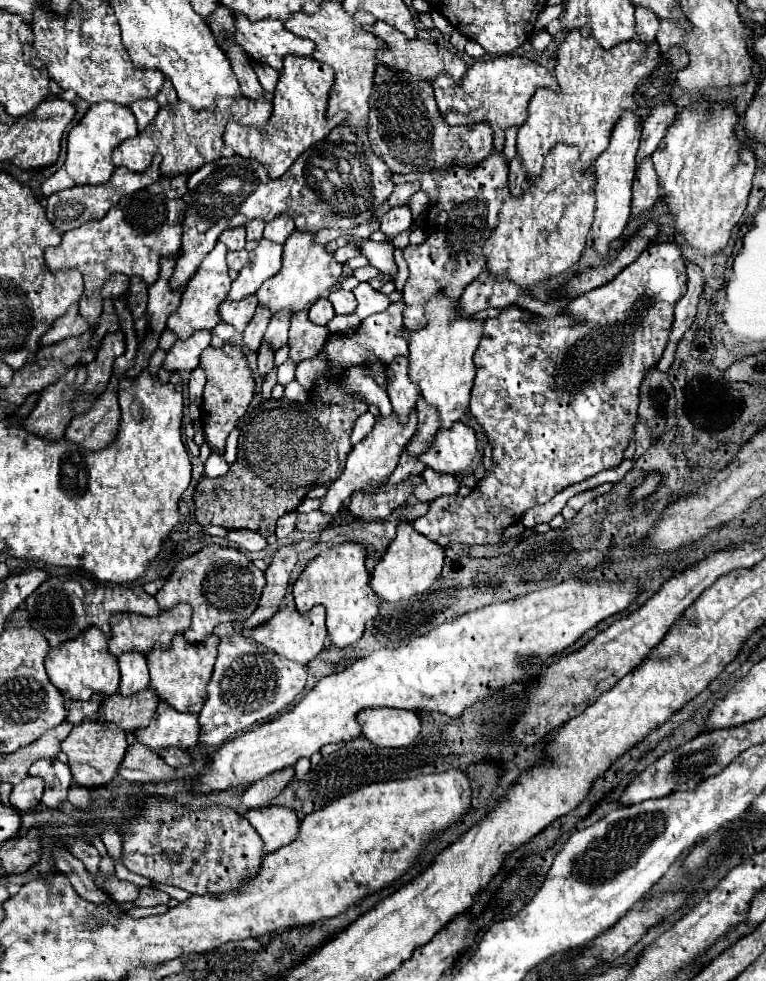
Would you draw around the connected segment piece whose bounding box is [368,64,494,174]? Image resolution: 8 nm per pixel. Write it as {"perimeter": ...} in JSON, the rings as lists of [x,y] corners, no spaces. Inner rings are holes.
{"perimeter":[[[378,64],[374,70],[374,88],[368,104],[370,146],[396,174],[426,172],[430,170],[428,162],[434,162],[436,168],[450,162],[464,162],[472,168],[494,152],[490,124],[478,122],[478,126],[446,126],[436,106],[432,84],[414,78],[412,74],[398,74],[398,70],[390,70],[386,64]]]}

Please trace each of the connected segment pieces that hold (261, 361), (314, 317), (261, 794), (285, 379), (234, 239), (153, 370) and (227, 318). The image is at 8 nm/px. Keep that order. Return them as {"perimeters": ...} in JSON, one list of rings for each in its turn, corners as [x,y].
{"perimeters":[[[[262,342],[262,346],[258,348],[258,370],[260,374],[268,374],[274,368],[274,348],[266,346],[266,342]]],[[[318,298],[318,302],[310,308],[308,314],[310,314],[310,320],[316,322],[316,324],[320,324],[320,326],[326,326],[336,316],[332,304],[326,298]]],[[[288,766],[286,770],[278,770],[278,772],[262,778],[262,780],[250,784],[242,796],[244,806],[246,808],[268,806],[272,802],[272,798],[276,798],[286,788],[286,784],[292,780],[292,776],[294,776],[294,768]]],[[[287,359],[283,364],[278,367],[277,380],[279,384],[285,386],[295,378],[296,364]]],[[[244,226],[226,230],[226,234],[222,234],[220,242],[224,242],[228,246],[228,250],[242,250],[244,248]]],[[[158,348],[158,350],[152,354],[152,358],[150,358],[150,366],[148,366],[148,372],[150,372],[152,376],[158,374],[160,366],[162,366],[162,362],[164,362],[164,356],[166,356],[166,350],[162,350],[162,348]]],[[[254,294],[250,298],[244,298],[242,302],[230,302],[224,300],[220,304],[220,318],[228,324],[232,324],[238,332],[244,332],[244,328],[248,326],[248,322],[252,320],[254,312],[256,312],[258,300],[254,298]]]]}

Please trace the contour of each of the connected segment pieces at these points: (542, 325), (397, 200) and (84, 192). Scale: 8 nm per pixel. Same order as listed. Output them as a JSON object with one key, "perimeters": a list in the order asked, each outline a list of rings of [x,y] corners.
{"perimeters":[[[[654,242],[650,244],[636,262],[632,262],[630,266],[626,266],[618,278],[614,278],[612,282],[608,282],[602,288],[596,288],[592,292],[586,292],[584,296],[574,298],[572,302],[568,302],[568,310],[574,312],[574,320],[584,320],[584,324],[578,324],[570,320],[570,316],[556,316],[556,318],[542,318],[536,316],[528,310],[522,308],[508,308],[504,312],[500,312],[500,316],[496,318],[488,318],[484,324],[484,334],[478,346],[478,352],[474,354],[474,362],[476,362],[476,380],[474,380],[474,388],[472,388],[472,400],[470,400],[470,412],[476,416],[478,424],[486,430],[490,444],[492,444],[492,462],[494,468],[490,472],[486,472],[486,476],[482,480],[478,480],[476,488],[468,494],[468,496],[440,496],[434,502],[430,502],[430,508],[424,516],[416,518],[412,522],[414,530],[424,534],[426,538],[438,542],[440,546],[448,546],[452,542],[460,542],[460,544],[500,544],[504,538],[504,530],[516,522],[522,520],[524,512],[534,508],[536,504],[546,504],[548,500],[552,500],[558,492],[562,492],[564,488],[578,484],[602,470],[610,470],[620,466],[620,462],[624,460],[624,450],[628,446],[630,434],[634,432],[634,424],[636,424],[636,410],[638,410],[638,402],[640,402],[640,382],[646,374],[646,370],[650,370],[652,366],[658,364],[666,342],[668,342],[668,334],[674,322],[674,306],[678,302],[678,298],[682,298],[682,294],[686,294],[686,264],[682,260],[682,252],[680,246],[676,242]]],[[[418,180],[416,182],[406,182],[406,184],[400,184],[400,186],[396,186],[394,188],[394,192],[390,194],[390,198],[388,198],[388,204],[390,206],[400,206],[400,204],[404,204],[414,192],[418,192],[420,190],[420,186],[418,186]]],[[[154,156],[154,162],[148,170],[144,172],[132,172],[128,168],[116,168],[112,178],[104,184],[98,184],[98,186],[72,186],[68,190],[60,190],[56,192],[54,196],[50,196],[46,200],[46,214],[48,214],[48,220],[60,230],[60,232],[66,232],[66,230],[72,230],[72,228],[78,228],[90,220],[102,220],[106,216],[106,212],[110,208],[116,208],[120,198],[126,196],[126,194],[132,194],[140,188],[146,188],[150,186],[152,182],[158,182],[162,178],[162,170],[160,170],[160,162],[162,158],[160,156]]]]}

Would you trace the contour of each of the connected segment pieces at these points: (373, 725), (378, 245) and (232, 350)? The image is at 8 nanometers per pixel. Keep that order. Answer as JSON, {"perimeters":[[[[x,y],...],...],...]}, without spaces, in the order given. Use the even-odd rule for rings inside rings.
{"perimeters":[[[[366,708],[358,714],[362,736],[382,748],[402,748],[414,742],[420,732],[420,720],[410,710]]],[[[364,240],[362,242],[362,254],[370,260],[374,268],[378,268],[382,274],[392,274],[396,276],[396,262],[394,262],[394,246],[388,242],[372,242]]],[[[226,342],[220,348],[206,348],[200,356],[200,366],[206,372],[206,388],[202,394],[202,428],[204,428],[204,436],[208,446],[214,452],[224,452],[226,446],[226,438],[228,434],[236,428],[238,420],[246,414],[250,400],[254,396],[254,374],[248,366],[246,360],[246,352],[242,346]]]]}

